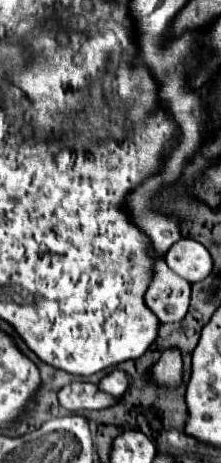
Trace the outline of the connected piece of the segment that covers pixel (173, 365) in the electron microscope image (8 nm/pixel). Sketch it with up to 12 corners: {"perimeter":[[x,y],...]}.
{"perimeter":[[169,348],[151,368],[161,386],[183,382],[179,350]]}

